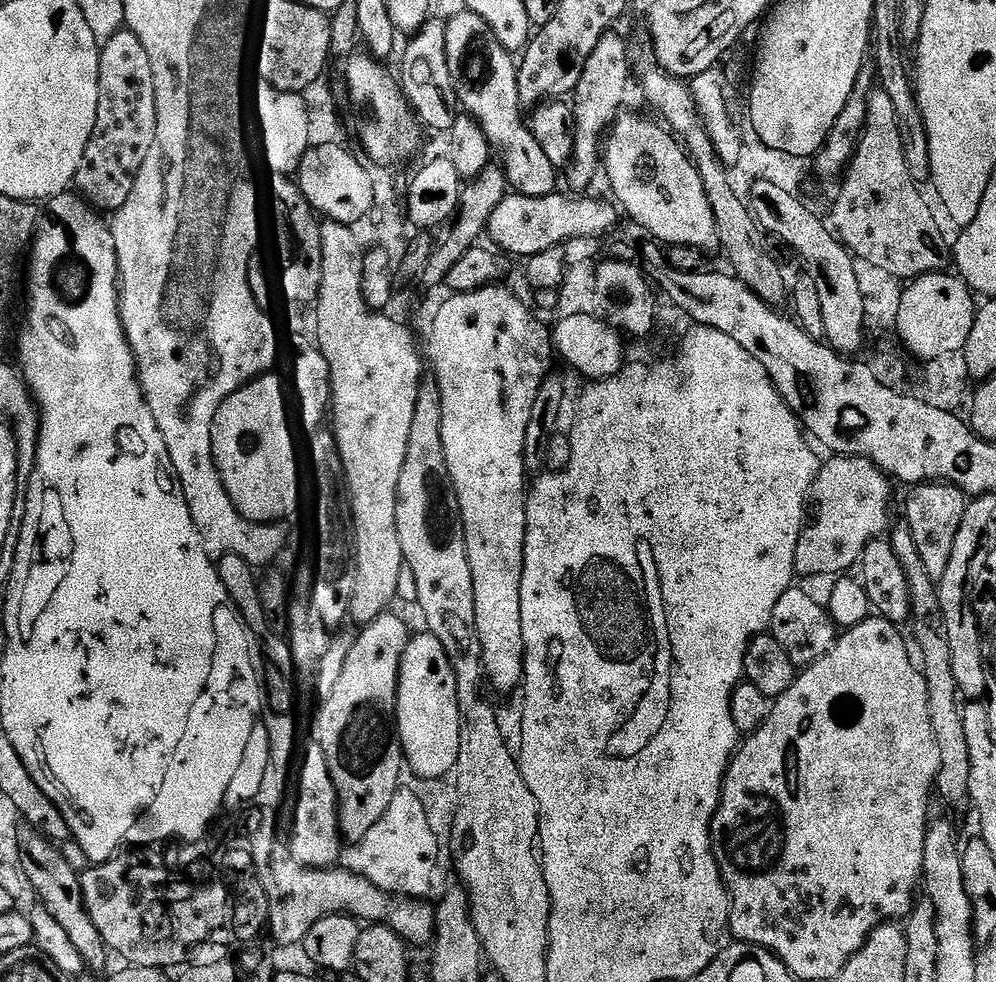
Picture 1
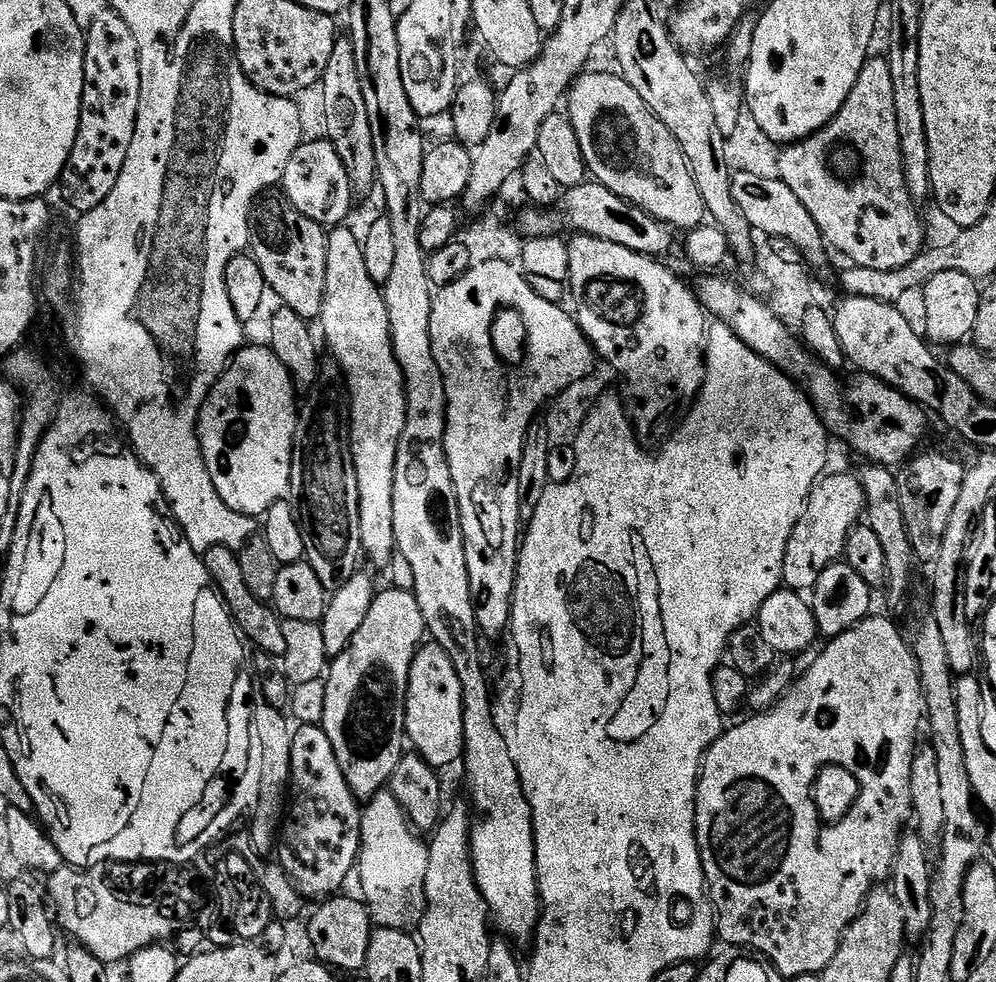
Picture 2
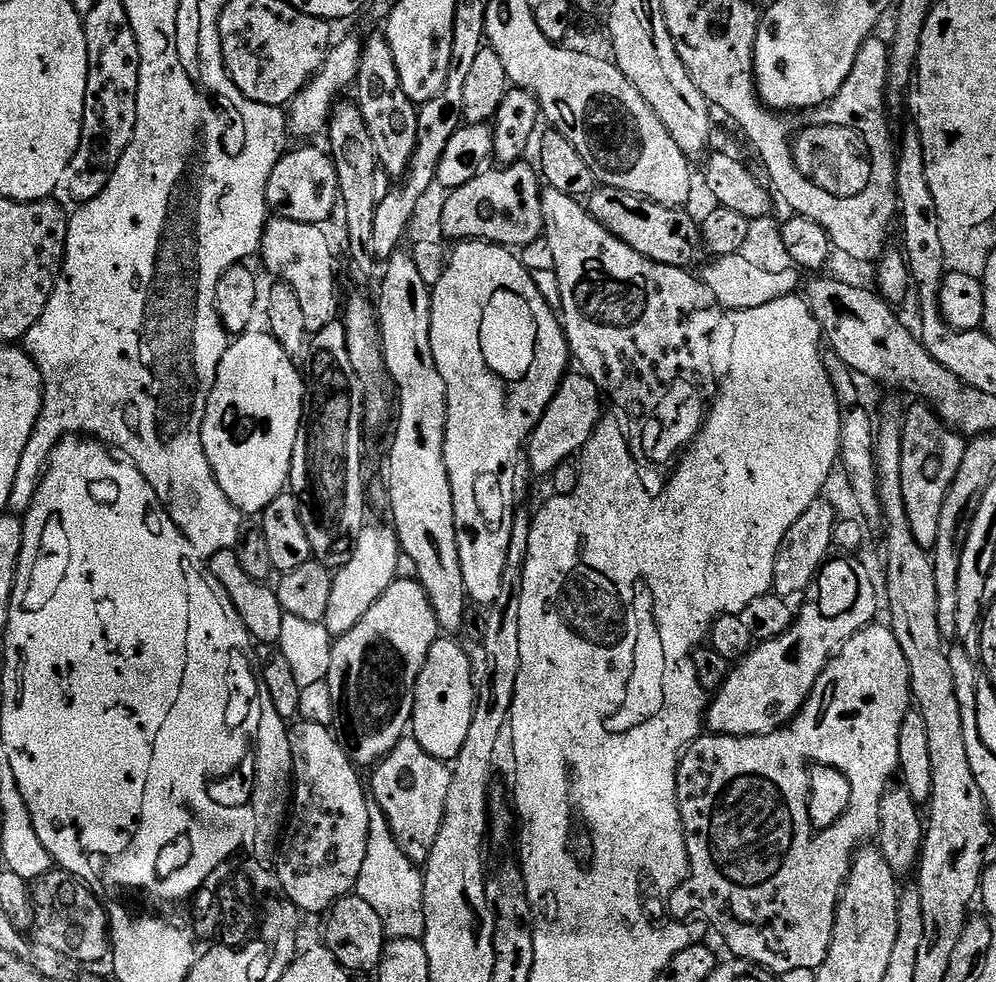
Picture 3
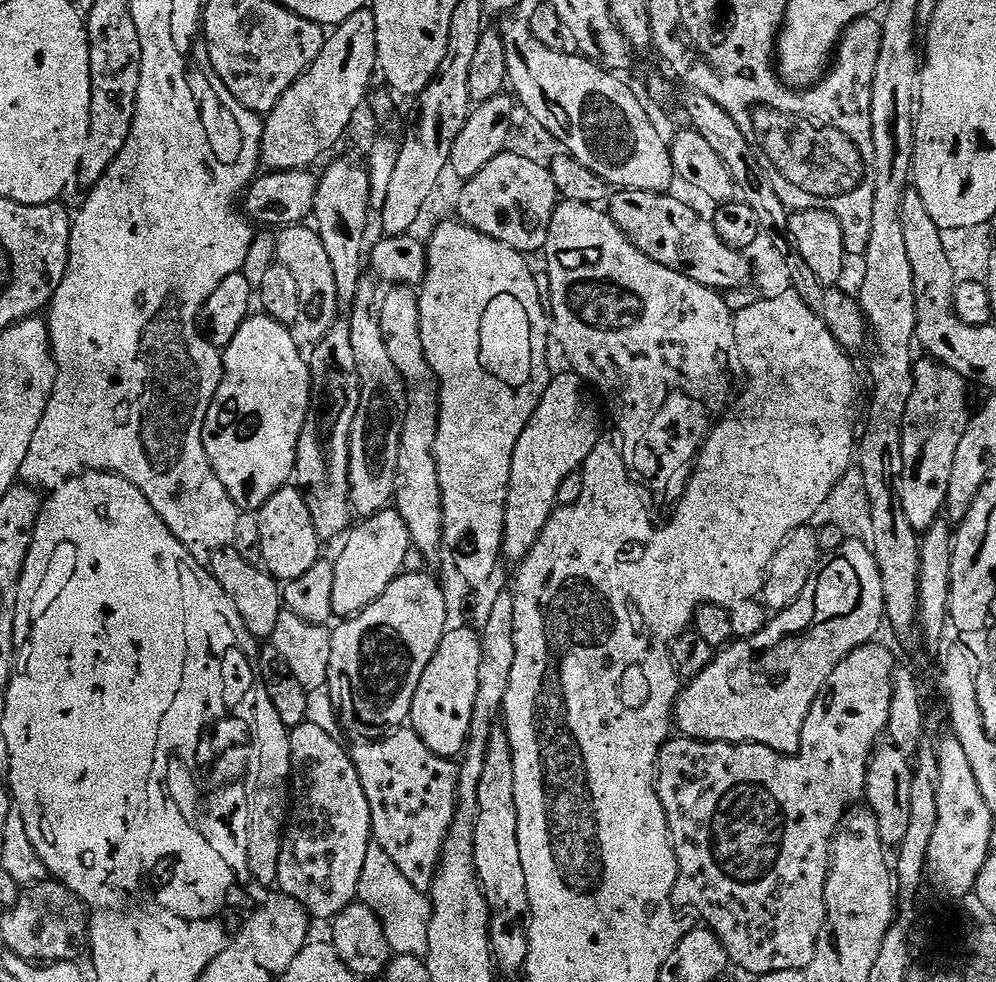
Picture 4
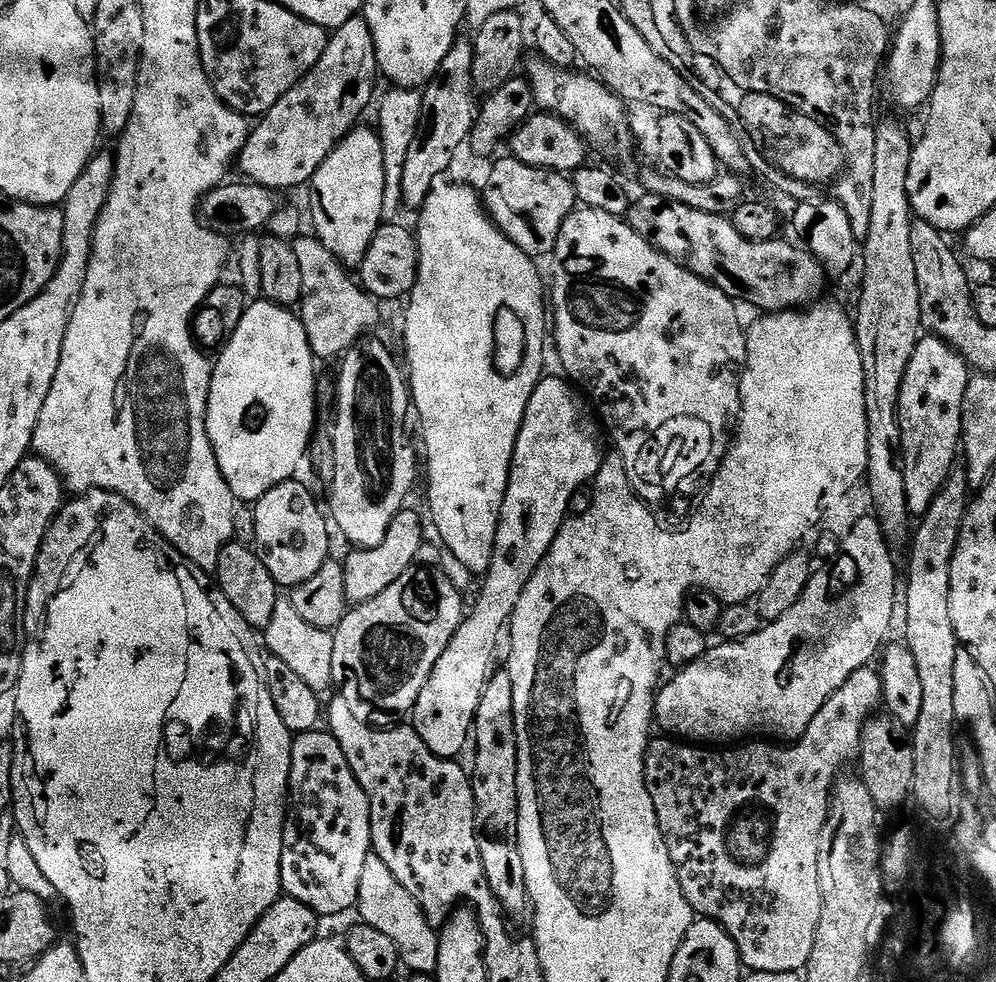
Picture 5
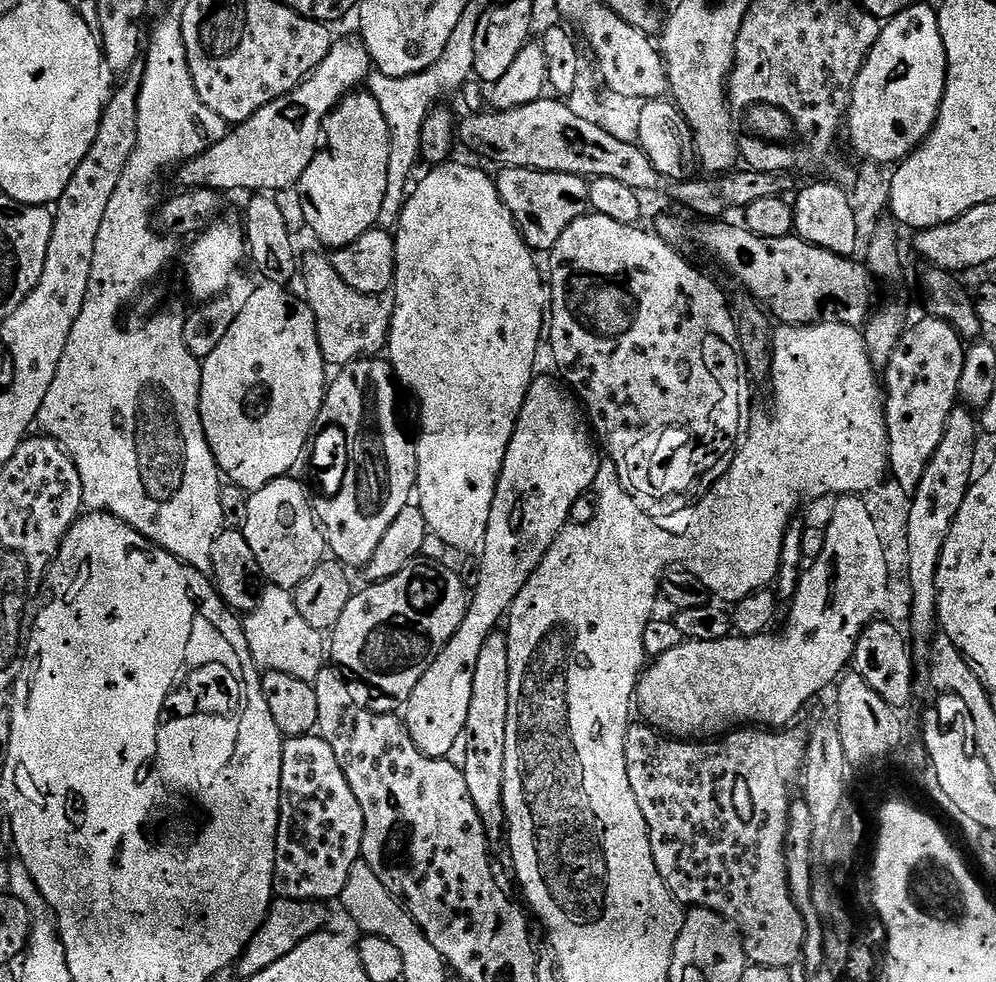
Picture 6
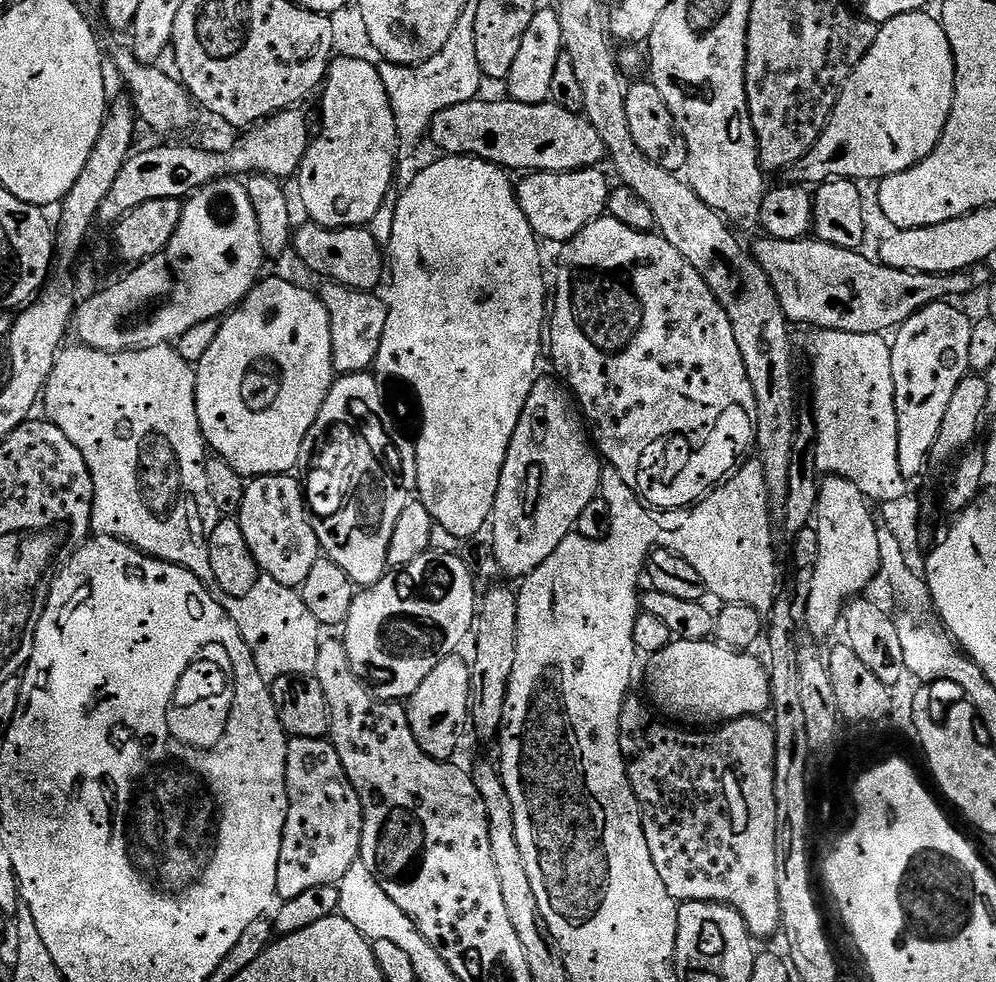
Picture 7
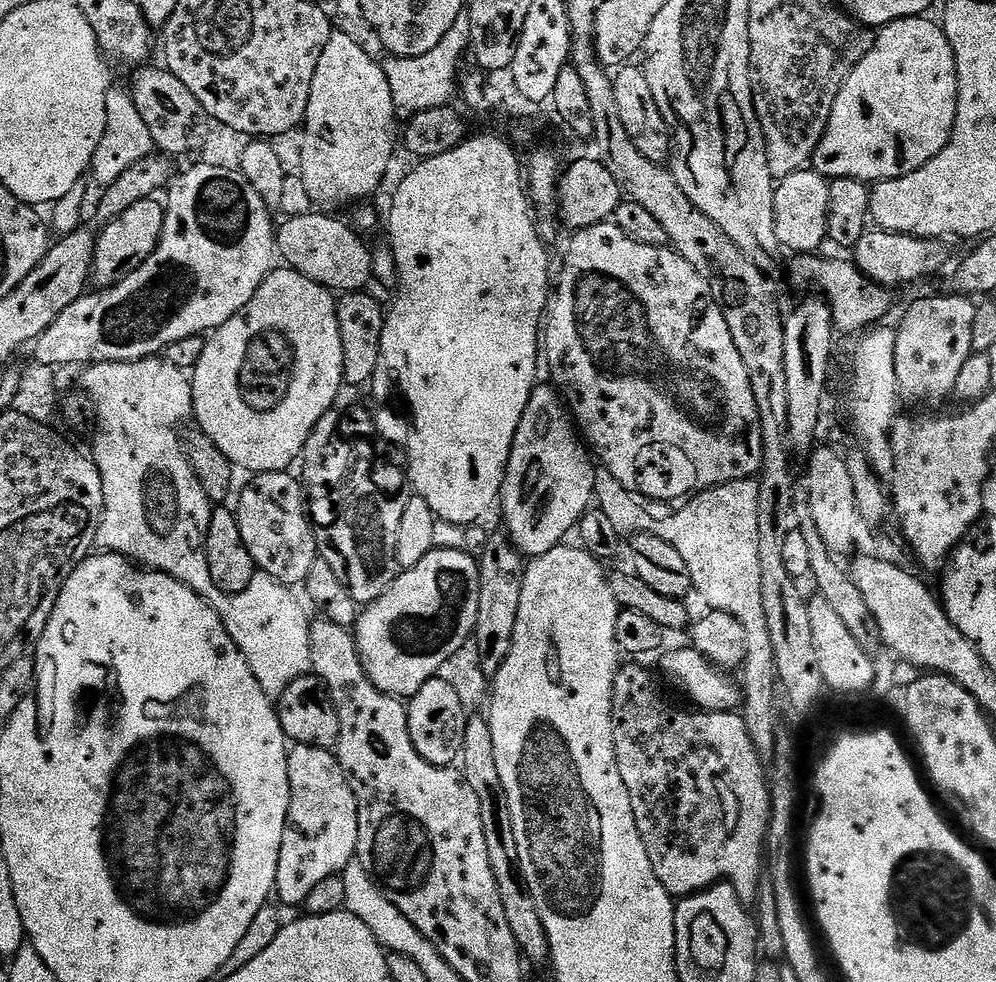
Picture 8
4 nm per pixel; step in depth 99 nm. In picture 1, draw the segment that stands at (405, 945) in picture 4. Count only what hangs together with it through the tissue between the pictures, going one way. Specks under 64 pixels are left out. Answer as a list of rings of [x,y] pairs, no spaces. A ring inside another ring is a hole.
[[[410,786],[396,789],[386,814],[370,826],[366,838],[360,841],[362,875],[376,888],[391,892],[393,896],[427,897],[436,876],[436,863],[440,860],[440,840],[428,821],[429,809],[418,800]],[[364,867],[364,868],[363,868]]]

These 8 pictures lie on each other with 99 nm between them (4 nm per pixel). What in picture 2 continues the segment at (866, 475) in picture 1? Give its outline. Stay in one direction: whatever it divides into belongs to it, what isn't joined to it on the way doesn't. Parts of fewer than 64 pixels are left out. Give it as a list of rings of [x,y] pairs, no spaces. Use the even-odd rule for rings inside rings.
[[[840,472],[837,476],[828,474],[817,480],[802,518],[798,526],[794,526],[794,534],[790,534],[790,542],[786,546],[783,587],[801,594],[807,593],[807,588],[808,591],[815,589],[817,575],[845,555],[847,538],[863,516],[864,491],[855,475],[847,476]]]

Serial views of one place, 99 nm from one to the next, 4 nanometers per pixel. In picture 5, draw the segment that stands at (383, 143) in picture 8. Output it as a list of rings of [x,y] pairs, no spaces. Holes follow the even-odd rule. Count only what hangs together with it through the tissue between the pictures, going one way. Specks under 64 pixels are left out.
[[[356,126],[345,133],[336,143],[336,147],[317,168],[312,176],[308,192],[307,219],[312,219],[311,231],[316,239],[334,254],[336,259],[345,265],[355,265],[367,250],[376,229],[382,224],[382,198],[384,197],[384,182],[386,172],[382,158],[382,142],[375,131]]]

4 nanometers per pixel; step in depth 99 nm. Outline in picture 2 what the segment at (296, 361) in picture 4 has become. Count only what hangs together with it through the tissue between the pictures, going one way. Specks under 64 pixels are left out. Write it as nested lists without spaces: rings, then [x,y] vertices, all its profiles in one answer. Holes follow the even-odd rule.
[[[245,346],[232,357],[202,406],[198,429],[200,449],[206,470],[210,470],[210,478],[214,478],[214,490],[218,490],[222,502],[226,502],[230,510],[253,518],[263,517],[275,503],[289,495],[292,487],[292,439],[296,436],[298,419],[297,385],[271,347],[263,347]]]

